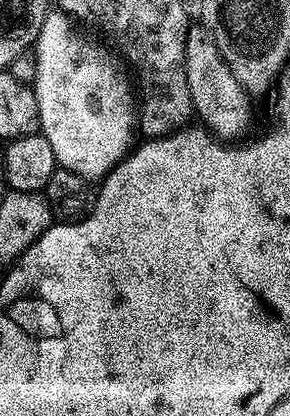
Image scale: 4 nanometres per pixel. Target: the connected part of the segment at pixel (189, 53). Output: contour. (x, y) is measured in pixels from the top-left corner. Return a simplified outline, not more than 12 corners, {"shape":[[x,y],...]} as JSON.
{"shape":[[202,26],[188,29],[184,69],[199,123],[243,141],[249,93]]}

